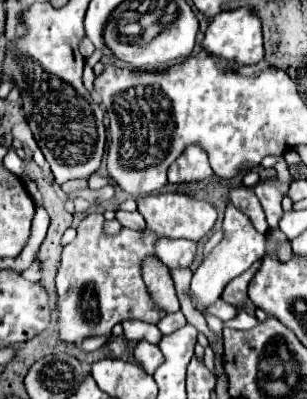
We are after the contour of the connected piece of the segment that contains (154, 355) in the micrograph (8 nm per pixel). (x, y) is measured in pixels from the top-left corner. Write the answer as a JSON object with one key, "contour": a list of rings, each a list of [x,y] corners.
{"contour":[[[140,340],[140,342],[136,344],[136,348],[134,348],[134,358],[136,358],[136,362],[138,362],[148,374],[154,374],[156,368],[164,362],[162,352],[158,350],[158,346],[156,346],[156,344],[150,344],[150,342],[146,342],[146,340]]]}

